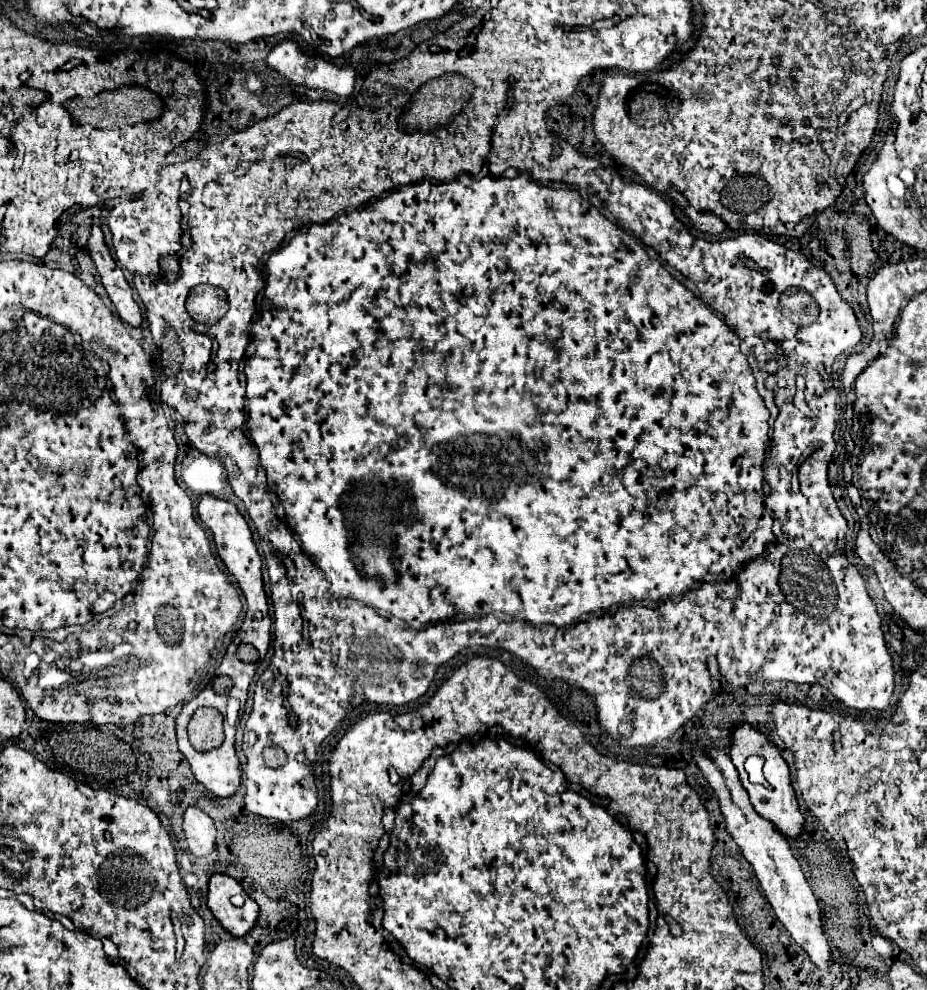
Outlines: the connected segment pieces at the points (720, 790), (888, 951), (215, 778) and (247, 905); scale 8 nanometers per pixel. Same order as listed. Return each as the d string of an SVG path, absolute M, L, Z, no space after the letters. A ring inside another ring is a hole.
M696 750L694 762L704 772L704 776L708 778L714 792L718 794L720 810L726 818L726 828L732 834L732 838L736 840L736 844L742 848L744 858L752 864L752 868L758 876L758 882L760 882L776 918L790 932L794 942L806 950L812 964L820 970L828 970L832 966L832 946L830 946L824 926L822 926L822 916L820 916L822 910L818 906L818 898L814 896L812 888L808 886L808 882L802 874L798 860L794 858L794 854L790 850L788 840L772 826L772 822L768 822L756 814L754 806L748 800L748 792L740 784L738 770L734 768L730 756L724 750L714 750L708 756Z
M876 936L876 938L872 940L872 946L874 946L874 949L876 948L876 952L878 952L882 958L888 958L893 955L892 943L888 942L886 938L882 938L882 936Z
M206 686L206 688L200 692L200 698L196 698L196 702L188 702L188 704L184 704L180 716L176 718L178 748L180 748L180 752L184 754L184 758L190 762L190 768L192 768L196 780L198 780L200 784L204 784L206 790L210 790L210 792L212 792L214 796L218 796L218 798L234 796L236 790L238 790L238 786L240 786L240 782L242 782L242 776L240 776L240 762L238 762L236 754L214 754L214 758L212 758L210 754L196 754L196 750L194 750L194 748L190 746L190 742L188 742L186 726L188 726L188 720L190 720L190 716L194 714L194 710L196 710L198 706L212 706L212 708L216 708L216 694L214 694L212 686ZM204 694L208 694L208 698L204 698ZM224 758L226 758L226 760L224 760Z
M214 874L210 878L208 908L212 910L214 918L222 924L222 928L234 938L246 936L258 920L258 904L244 892L244 888L232 876L226 874ZM236 894L244 898L244 906L240 908L230 902L230 898Z

